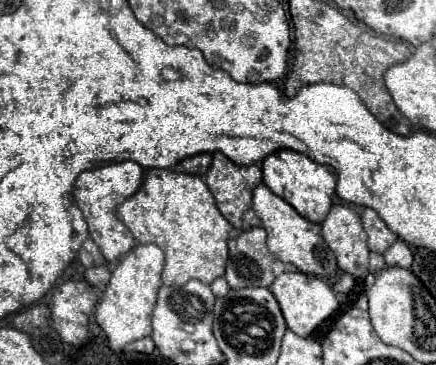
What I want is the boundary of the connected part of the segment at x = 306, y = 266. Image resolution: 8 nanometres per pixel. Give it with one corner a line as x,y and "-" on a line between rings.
258,184
252,190
252,210
262,220
262,226
268,232
268,248
278,260
294,264
300,272
308,276
324,278
336,274
338,270
336,258
328,248
328,244
324,242
324,238
320,236
320,224
302,218
286,200
276,196
266,184

